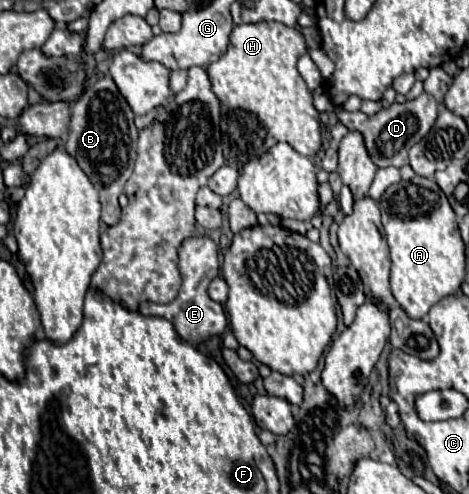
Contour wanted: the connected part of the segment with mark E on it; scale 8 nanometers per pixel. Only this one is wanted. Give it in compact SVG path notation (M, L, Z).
M191 236L185 238L179 248L179 274L181 274L181 290L177 298L169 304L153 304L153 302L141 302L139 312L145 316L159 316L169 320L177 334L187 340L189 344L199 344L201 340L221 334L228 325L228 319L222 304L211 300L207 296L207 286L213 278L219 274L219 256L217 246L209 236Z

